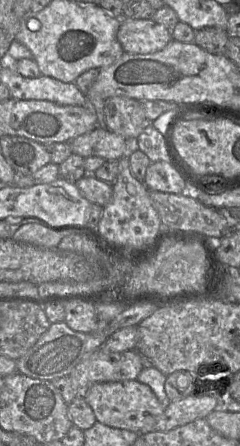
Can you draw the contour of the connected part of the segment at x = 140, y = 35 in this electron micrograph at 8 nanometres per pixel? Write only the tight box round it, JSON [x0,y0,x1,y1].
[116,18,173,54]

